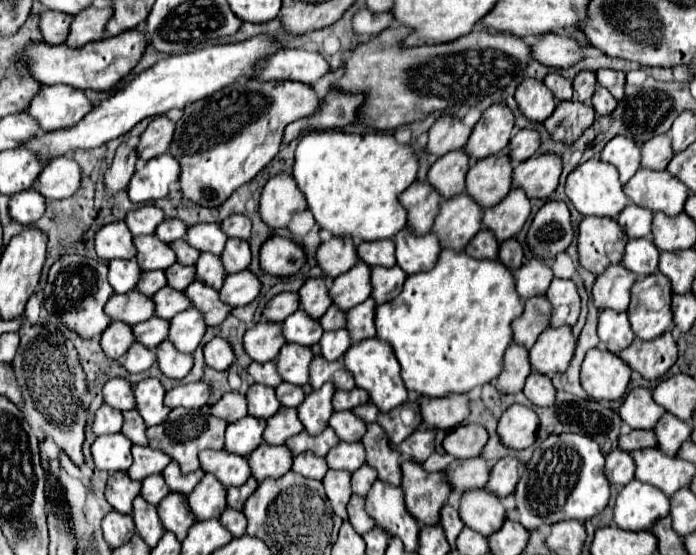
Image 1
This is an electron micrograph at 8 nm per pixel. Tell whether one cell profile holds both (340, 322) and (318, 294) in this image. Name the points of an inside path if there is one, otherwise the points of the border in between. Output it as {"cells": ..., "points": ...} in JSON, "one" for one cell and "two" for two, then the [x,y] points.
{"cells":"two","points":[[318,320],[322,318],[322,316],[326,313],[326,310],[330,308],[330,306],[332,305]]}

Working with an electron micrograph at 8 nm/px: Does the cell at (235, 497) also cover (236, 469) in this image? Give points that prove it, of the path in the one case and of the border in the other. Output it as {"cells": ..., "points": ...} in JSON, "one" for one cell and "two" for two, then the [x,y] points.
{"cells":"two","points":[[226,487],[242,486],[242,484],[244,484],[244,482],[246,482],[246,480],[248,480],[248,478],[251,477]]}

